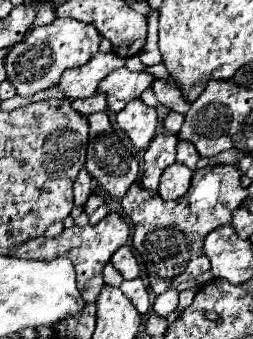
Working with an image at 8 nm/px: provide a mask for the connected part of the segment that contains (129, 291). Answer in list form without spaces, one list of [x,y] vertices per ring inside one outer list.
[[[137,278],[137,280],[123,280],[121,292],[133,302],[133,306],[137,308],[137,312],[141,316],[145,316],[149,312],[149,294],[147,294],[141,278]]]

